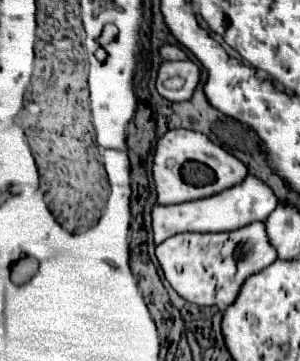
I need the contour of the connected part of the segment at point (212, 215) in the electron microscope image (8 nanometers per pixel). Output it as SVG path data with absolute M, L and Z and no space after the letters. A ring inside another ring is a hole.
M246 176L234 188L228 188L220 194L210 198L192 200L174 206L154 206L152 208L152 230L154 230L154 244L164 242L166 238L180 234L180 232L228 232L248 226L252 222L264 222L270 212L276 208L276 196L272 190L258 178Z

